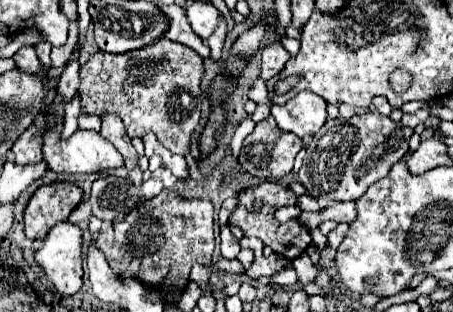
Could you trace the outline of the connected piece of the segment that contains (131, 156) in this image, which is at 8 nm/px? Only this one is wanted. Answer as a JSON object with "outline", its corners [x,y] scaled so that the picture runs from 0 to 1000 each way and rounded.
{"outline":[[[232,362],[223,388],[227,388],[223,433],[227,433],[236,452],[245,452],[245,458],[254,465],[254,478],[272,497],[289,587],[294,587],[298,599],[311,599],[311,587],[316,587],[311,561],[316,561],[316,554],[311,554],[311,542],[307,542],[307,529],[302,529],[302,490],[298,490],[294,465],[285,458],[289,446],[280,439],[267,381],[254,375],[249,362]]]}

